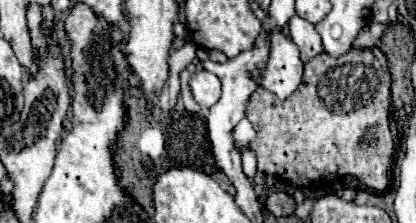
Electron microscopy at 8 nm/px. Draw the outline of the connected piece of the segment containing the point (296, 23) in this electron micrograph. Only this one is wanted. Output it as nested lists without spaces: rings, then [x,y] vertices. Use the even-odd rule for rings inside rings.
[[[293,16],[289,20],[289,36],[293,38],[293,42],[299,46],[301,50],[301,60],[303,62],[309,62],[313,56],[321,54],[323,52],[323,46],[321,46],[321,36],[317,34],[315,26],[307,20],[303,20],[301,16]]]

